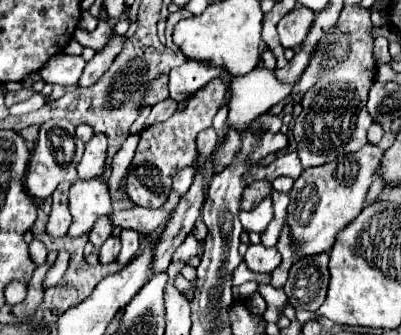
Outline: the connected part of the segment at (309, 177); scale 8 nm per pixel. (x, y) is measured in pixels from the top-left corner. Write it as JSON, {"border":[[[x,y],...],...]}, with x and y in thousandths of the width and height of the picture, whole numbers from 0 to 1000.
{"border":[[[910,430],[895,454],[855,466],[850,478],[756,507],[721,573],[726,603],[716,621],[716,669],[736,734],[736,776],[825,746],[840,693],[850,693],[905,627],[910,579],[930,543],[935,513],[945,507],[950,466],[955,448],[945,436]]]}

